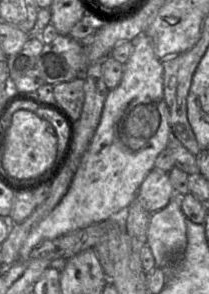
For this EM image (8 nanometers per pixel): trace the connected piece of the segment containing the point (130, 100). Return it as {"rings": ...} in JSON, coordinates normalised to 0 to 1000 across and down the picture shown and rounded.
{"rings":[[[679,116],[641,139],[636,177],[589,218],[569,289],[517,310],[474,422],[388,534],[321,656],[144,789],[91,850],[86,881],[139,881],[158,850],[211,816],[263,813],[450,759],[574,738],[646,677],[703,592],[737,571],[756,524],[804,497],[813,463],[809,371],[780,320],[775,204],[737,184],[718,129]]]}

